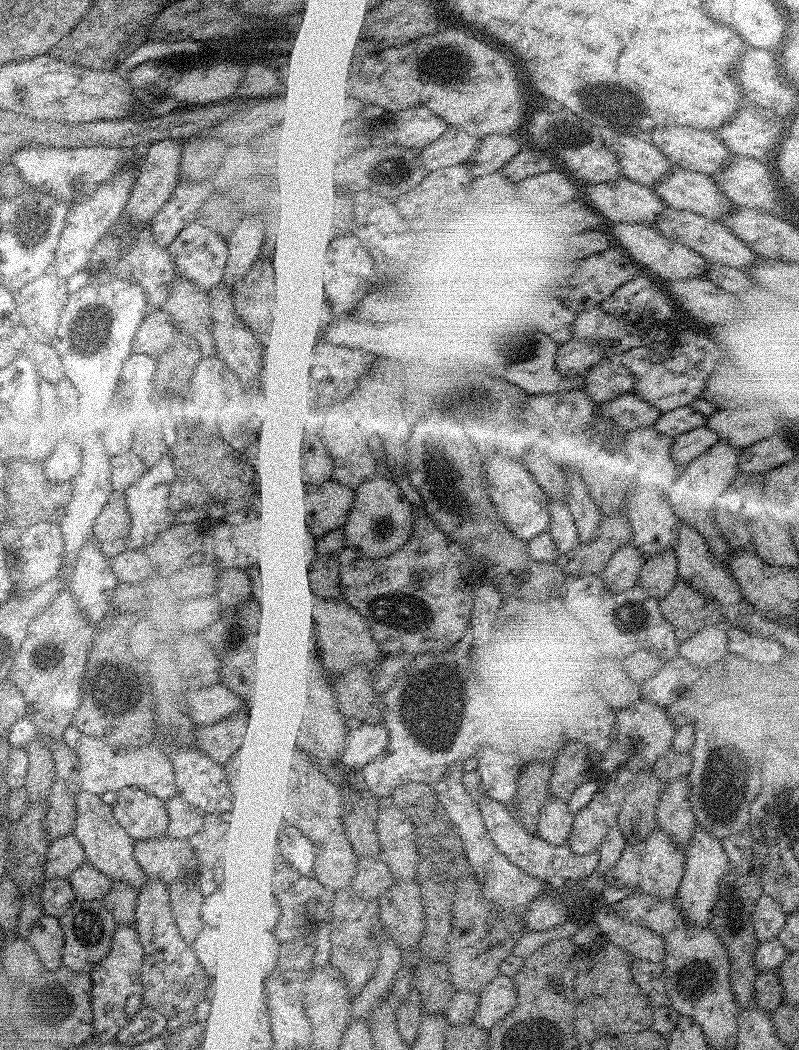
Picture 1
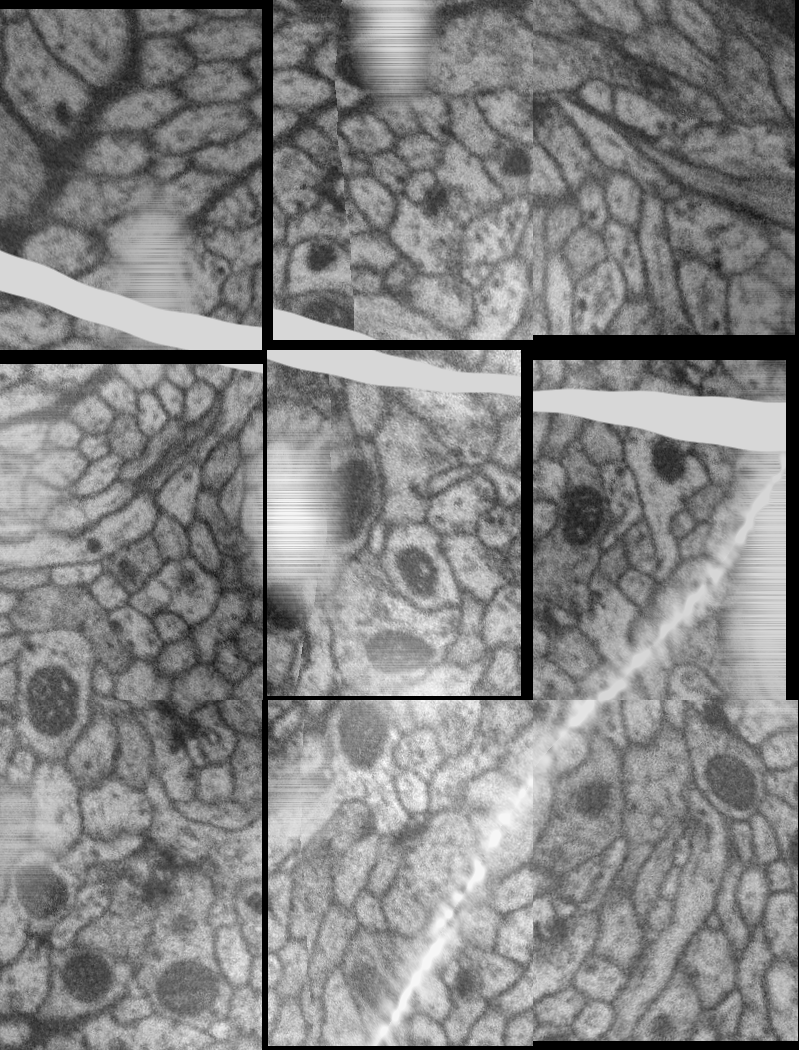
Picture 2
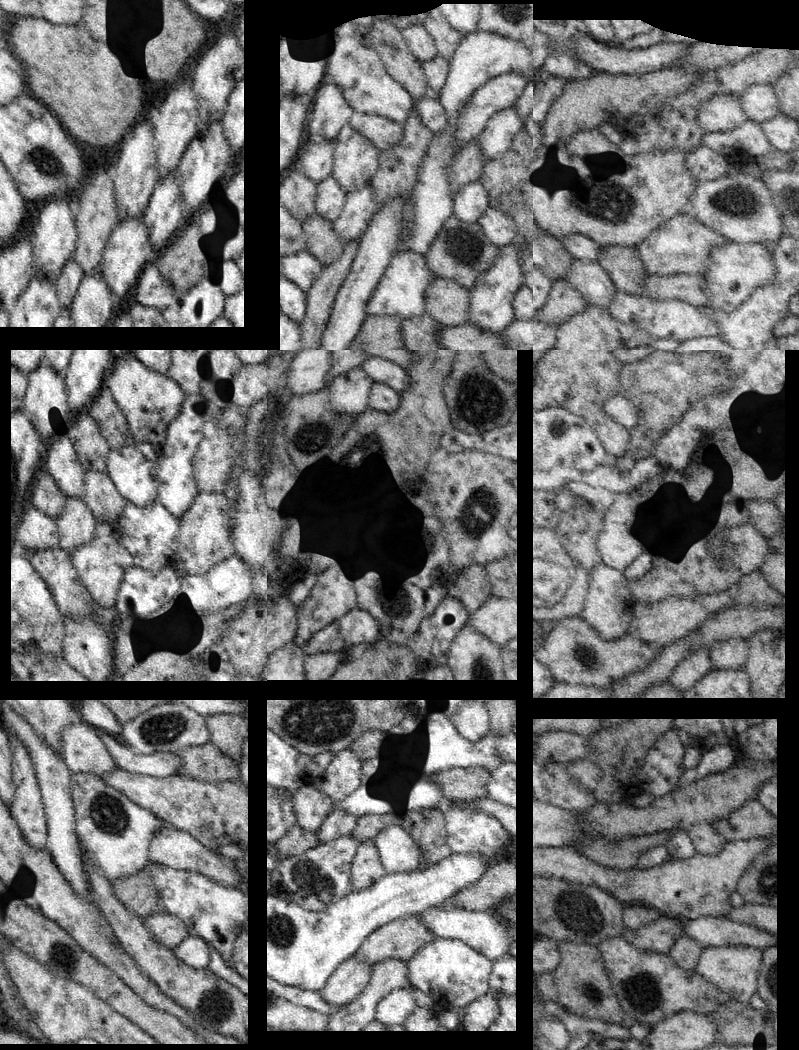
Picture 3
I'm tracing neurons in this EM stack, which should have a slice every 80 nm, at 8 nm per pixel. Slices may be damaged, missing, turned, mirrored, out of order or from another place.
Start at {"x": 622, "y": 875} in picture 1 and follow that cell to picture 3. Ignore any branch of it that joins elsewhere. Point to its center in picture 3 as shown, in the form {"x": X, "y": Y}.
{"x": 736, "y": 268}

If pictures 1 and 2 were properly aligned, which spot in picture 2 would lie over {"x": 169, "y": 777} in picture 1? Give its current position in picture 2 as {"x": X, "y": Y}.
{"x": 514, "y": 885}

